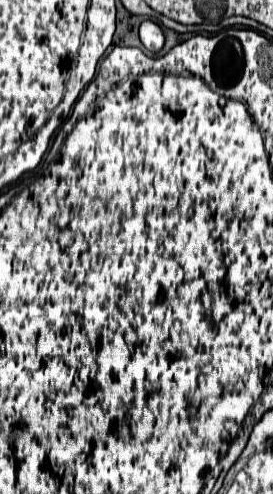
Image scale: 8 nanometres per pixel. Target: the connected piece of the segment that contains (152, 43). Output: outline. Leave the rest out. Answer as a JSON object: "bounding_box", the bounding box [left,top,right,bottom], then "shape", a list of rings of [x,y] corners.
{"bounding_box":[139,20,165,52],"shape":[[[153,20],[141,22],[141,26],[139,26],[139,38],[141,38],[143,46],[145,46],[149,52],[159,52],[159,50],[163,48],[163,42],[165,42],[159,24],[153,22]]]}

